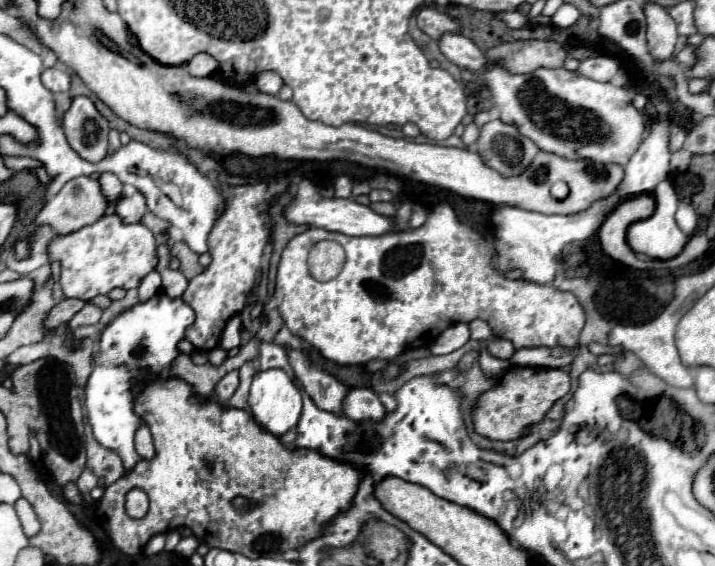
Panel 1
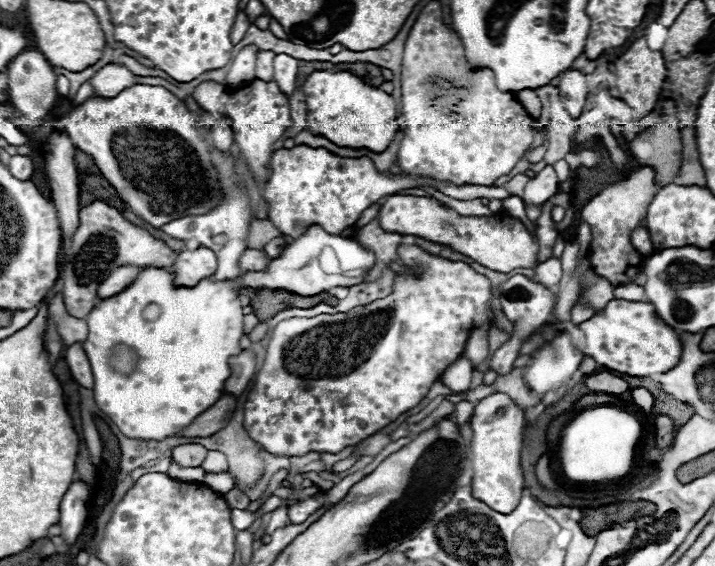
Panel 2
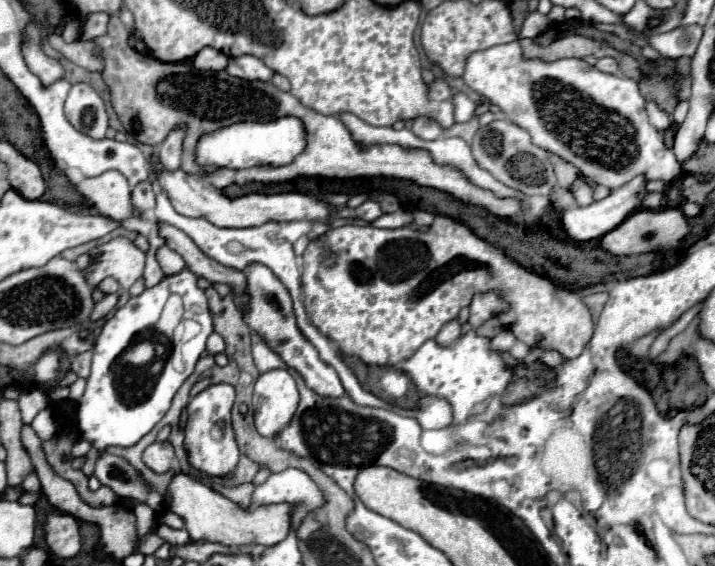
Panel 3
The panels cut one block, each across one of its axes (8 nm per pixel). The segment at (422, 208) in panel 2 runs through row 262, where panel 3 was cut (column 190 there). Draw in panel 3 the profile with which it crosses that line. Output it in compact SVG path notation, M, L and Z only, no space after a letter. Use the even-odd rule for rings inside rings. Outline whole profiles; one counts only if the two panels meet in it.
M174 476L170 484L170 500L168 500L168 510L176 512L182 516L184 526L190 534L192 540L208 540L208 542L218 542L224 546L244 546L244 544L264 544L272 546L278 544L280 540L286 538L290 520L290 504L274 504L274 506L256 506L254 510L240 508L216 490L192 480L190 476Z

